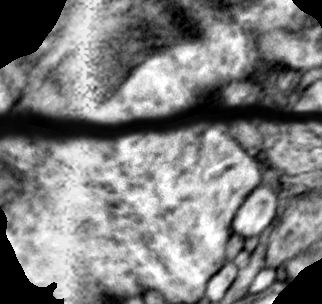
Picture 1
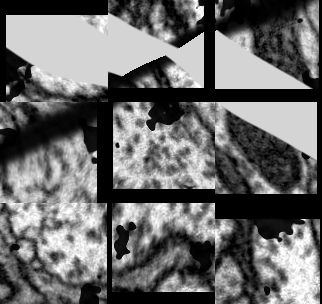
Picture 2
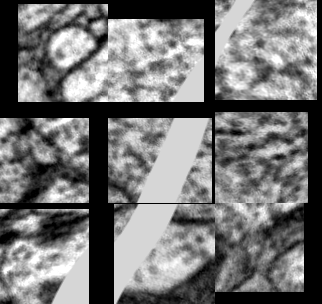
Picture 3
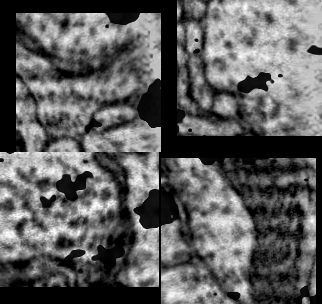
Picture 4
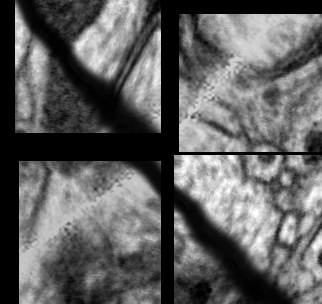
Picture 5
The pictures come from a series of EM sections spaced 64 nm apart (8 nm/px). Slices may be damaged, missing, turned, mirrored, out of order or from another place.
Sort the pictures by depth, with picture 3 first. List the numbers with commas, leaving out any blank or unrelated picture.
3, 1, 4, 5, 2

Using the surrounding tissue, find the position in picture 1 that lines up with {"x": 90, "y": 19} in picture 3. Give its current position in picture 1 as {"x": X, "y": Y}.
{"x": 243, "y": 251}

